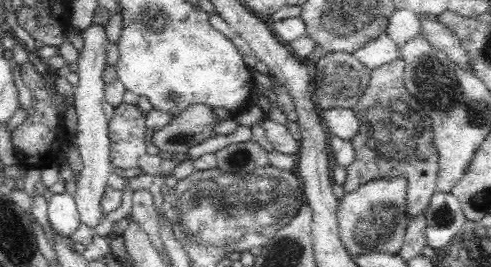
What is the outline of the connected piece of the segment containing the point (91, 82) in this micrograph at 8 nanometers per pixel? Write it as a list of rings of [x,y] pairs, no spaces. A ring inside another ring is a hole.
[[[92,24],[86,30],[81,31],[83,37],[83,48],[77,58],[78,78],[80,82],[76,88],[75,98],[73,100],[77,114],[77,131],[75,133],[75,142],[80,153],[83,166],[79,172],[79,178],[76,181],[76,192],[73,194],[77,204],[81,223],[90,227],[95,234],[95,228],[100,225],[104,212],[102,210],[100,199],[108,186],[108,176],[114,169],[110,160],[110,135],[109,121],[104,117],[102,102],[105,101],[105,89],[103,82],[104,66],[106,64],[106,38],[104,26]]]

